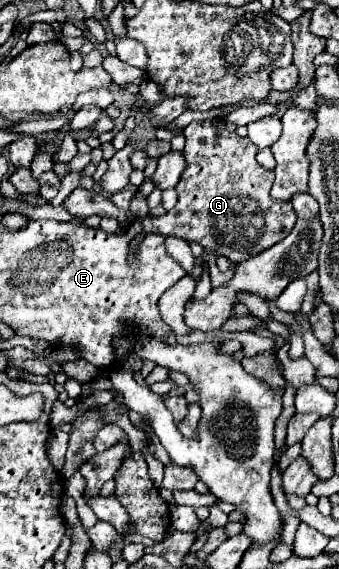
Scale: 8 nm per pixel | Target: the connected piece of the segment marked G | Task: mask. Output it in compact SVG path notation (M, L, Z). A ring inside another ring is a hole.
M206 120L192 122L184 128L186 146L182 154L186 160L186 170L176 184L178 204L164 216L138 218L130 210L116 208L102 192L82 188L76 188L68 196L64 208L72 216L80 218L98 214L116 218L118 222L140 222L146 232L198 242L200 246L214 250L218 256L222 254L230 258L232 264L264 252L292 232L296 224L296 212L292 204L276 204L270 198L274 172L262 168L256 162L258 148L248 138L242 138L236 132L228 132L224 127L224 120Z

